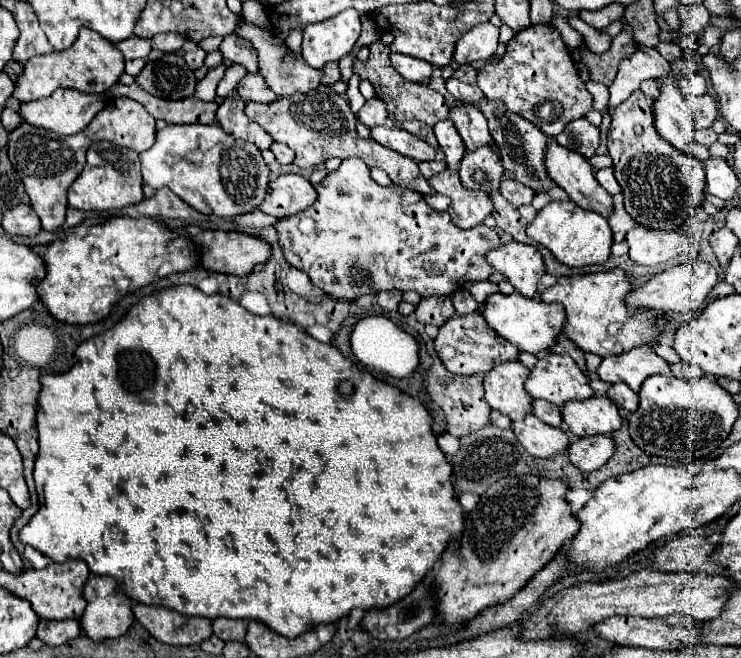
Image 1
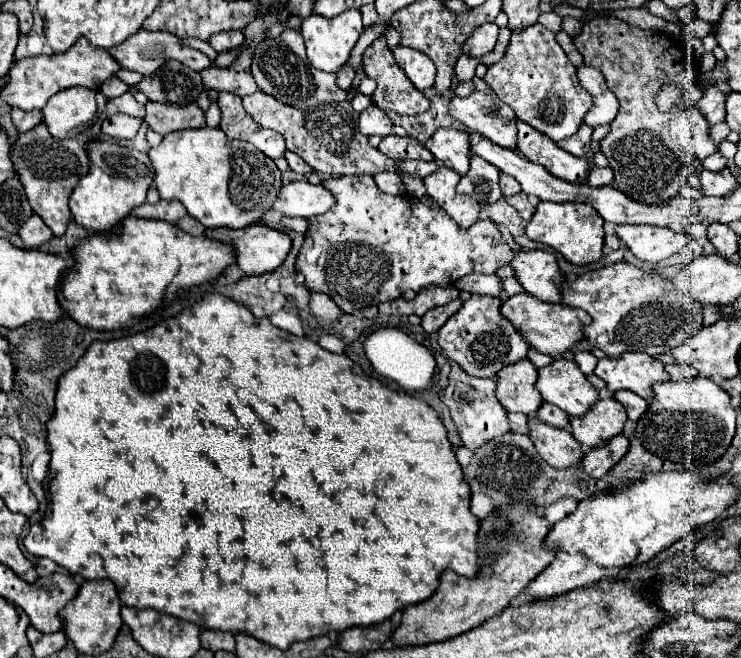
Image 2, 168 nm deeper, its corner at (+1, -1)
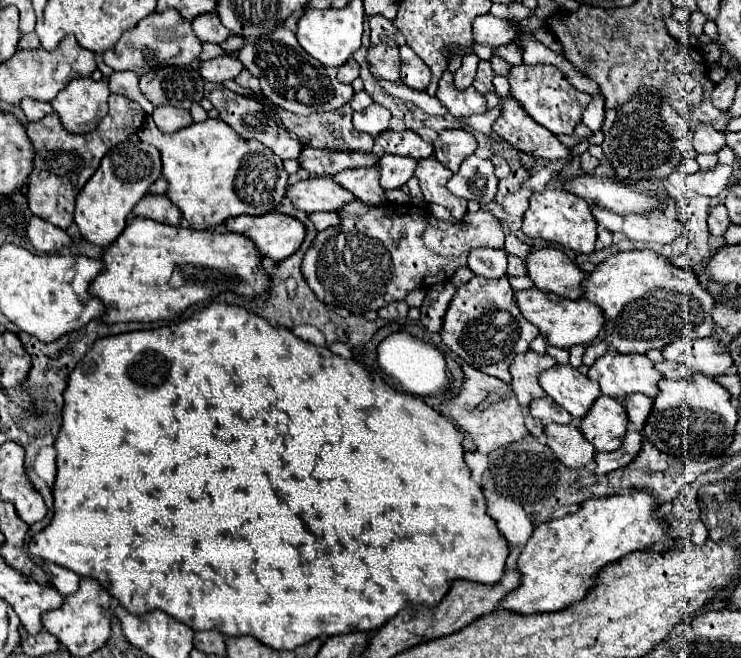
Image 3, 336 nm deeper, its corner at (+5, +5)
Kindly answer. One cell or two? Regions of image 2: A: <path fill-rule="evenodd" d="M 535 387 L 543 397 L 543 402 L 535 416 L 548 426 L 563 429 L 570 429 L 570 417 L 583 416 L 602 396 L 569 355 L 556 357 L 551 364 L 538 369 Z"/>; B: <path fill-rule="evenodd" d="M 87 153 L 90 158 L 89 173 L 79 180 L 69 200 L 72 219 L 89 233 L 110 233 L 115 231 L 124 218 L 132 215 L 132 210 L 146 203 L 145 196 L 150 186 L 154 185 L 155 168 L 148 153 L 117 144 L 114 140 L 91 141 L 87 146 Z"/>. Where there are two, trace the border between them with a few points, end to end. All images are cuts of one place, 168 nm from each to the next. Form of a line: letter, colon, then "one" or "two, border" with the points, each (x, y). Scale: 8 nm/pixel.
A: two, border (543, 401), (557, 405), (569, 417)
B: one

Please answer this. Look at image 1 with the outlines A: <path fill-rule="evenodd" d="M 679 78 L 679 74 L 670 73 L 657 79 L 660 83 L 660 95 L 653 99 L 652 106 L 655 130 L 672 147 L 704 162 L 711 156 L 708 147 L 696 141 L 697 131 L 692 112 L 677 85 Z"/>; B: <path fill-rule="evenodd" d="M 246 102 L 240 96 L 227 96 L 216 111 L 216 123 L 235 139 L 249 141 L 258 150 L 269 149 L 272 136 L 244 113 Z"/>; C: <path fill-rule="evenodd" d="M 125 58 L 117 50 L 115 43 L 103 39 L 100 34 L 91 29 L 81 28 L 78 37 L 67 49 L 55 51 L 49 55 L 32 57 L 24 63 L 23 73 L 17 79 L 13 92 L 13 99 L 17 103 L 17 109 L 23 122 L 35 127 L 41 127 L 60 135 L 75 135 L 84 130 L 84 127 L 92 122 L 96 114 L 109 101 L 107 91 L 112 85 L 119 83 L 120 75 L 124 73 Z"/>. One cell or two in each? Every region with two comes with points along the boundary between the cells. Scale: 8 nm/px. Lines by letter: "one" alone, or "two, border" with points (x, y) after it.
A: one
B: one
C: two, border (105, 94), (86, 94), (73, 88), (59, 87), (45, 97), (17, 103)

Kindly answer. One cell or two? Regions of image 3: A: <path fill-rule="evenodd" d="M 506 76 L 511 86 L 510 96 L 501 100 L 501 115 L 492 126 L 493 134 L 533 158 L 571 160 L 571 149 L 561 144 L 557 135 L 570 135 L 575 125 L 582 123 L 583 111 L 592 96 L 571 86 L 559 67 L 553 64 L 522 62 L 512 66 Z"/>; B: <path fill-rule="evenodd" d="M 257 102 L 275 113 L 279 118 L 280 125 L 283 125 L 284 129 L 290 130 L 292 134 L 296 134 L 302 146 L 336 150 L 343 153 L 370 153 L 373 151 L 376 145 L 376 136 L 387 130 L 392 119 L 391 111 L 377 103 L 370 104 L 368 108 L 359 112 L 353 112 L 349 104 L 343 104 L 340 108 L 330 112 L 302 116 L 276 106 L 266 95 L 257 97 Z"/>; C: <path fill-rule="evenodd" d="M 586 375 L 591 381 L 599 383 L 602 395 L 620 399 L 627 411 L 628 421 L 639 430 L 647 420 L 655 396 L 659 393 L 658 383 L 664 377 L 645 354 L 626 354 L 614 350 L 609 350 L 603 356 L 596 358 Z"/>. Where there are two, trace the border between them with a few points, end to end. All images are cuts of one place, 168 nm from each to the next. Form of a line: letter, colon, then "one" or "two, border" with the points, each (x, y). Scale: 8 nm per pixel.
A: two, border (509, 96), (535, 121), (556, 135)
B: two, border (353, 112), (351, 114), (351, 124), (357, 130), (368, 133), (374, 139)
C: two, border (654, 398), (640, 392), (633, 392), (624, 395), (620, 399)

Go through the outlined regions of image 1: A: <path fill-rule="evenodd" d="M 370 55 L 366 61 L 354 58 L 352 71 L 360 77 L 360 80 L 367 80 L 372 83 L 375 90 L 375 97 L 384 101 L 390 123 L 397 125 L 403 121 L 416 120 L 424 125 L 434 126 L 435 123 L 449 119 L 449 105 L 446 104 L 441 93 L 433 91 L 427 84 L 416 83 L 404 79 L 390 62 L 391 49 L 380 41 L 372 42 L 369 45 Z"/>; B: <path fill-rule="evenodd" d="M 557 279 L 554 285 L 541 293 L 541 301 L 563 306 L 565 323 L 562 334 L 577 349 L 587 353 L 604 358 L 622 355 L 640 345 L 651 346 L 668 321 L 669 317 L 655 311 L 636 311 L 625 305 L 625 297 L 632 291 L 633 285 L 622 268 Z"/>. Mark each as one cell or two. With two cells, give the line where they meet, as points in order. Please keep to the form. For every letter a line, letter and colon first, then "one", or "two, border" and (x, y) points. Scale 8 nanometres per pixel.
A: one
B: one

